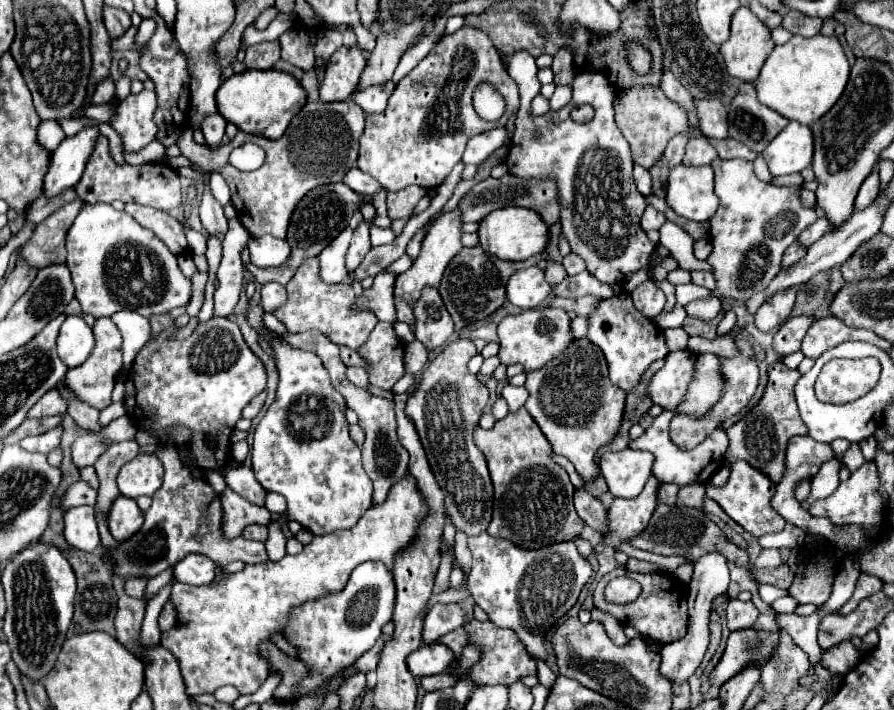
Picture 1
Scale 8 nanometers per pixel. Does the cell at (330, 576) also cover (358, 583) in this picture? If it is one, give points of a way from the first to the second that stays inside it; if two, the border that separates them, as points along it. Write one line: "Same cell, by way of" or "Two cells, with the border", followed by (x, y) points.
Two cells, with the border (316, 600), (325, 598), (325, 596), (337, 595), (341, 590), (345, 589), (350, 575), (359, 564), (375, 561)

